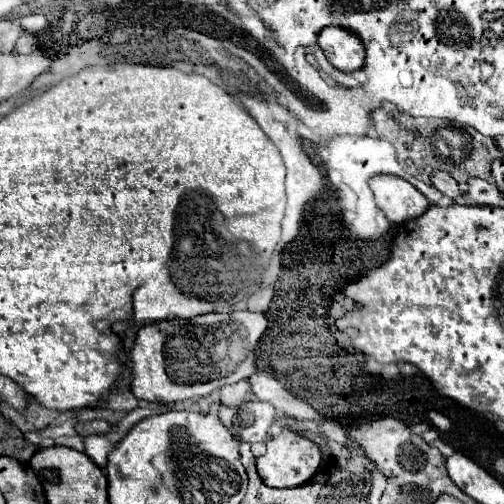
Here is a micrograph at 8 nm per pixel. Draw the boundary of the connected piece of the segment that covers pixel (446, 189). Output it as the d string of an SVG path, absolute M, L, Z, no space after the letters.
M434 171L432 175L430 175L430 181L432 181L432 185L442 193L442 195L446 195L446 197L450 197L450 199L458 199L462 193L460 193L460 189L458 189L458 183L446 173L446 171Z

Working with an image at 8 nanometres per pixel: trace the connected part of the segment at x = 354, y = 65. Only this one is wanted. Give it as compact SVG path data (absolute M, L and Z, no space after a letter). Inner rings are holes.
M324 27L318 35L318 45L340 71L354 71L364 65L364 45L360 37L344 27Z

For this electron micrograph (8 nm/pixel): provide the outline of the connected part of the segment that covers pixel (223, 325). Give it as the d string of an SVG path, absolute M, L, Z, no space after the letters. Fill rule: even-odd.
M250 311L208 313L208 315L198 315L194 319L176 319L174 317L174 319L144 325L138 331L136 343L130 353L132 373L134 373L132 393L138 399L146 399L146 401L176 403L176 401L184 401L184 399L206 397L212 391L220 389L222 385L246 379L250 373L254 373L254 367L256 367L254 349L266 329L268 329L268 319L262 313L250 313Z

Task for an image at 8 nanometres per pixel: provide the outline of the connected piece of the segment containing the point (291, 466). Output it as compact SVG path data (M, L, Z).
M284 429L278 437L270 439L266 443L266 453L262 457L256 459L256 467L258 467L258 473L262 477L262 481L270 487L278 487L278 489L284 489L284 487L302 487L306 485L320 469L322 465L322 451L316 443L312 443L310 439L290 431L290 429Z

